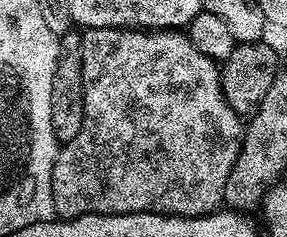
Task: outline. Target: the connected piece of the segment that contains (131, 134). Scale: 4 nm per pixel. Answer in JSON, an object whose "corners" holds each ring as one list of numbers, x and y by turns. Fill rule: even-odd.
{"corners":[[101,27,100,29,86,30,83,33,83,126,81,131,77,131,75,138,66,142,60,148,59,154,55,156,53,175,51,176,51,190,53,191,53,203,55,204,56,214,60,218,70,219,83,217,86,213,166,213,168,217,204,217,206,213,216,212,224,204,223,192,225,191,225,183,229,179,229,171,233,171,233,163,237,163,237,155,243,146,243,135,245,132,244,122,235,114,233,107,229,107,229,103,225,99,223,88,219,82,220,76,221,69,217,62,209,59,209,55,201,55,201,51,197,51,197,47,193,47,193,43,187,38,186,32,173,29,140,31,135,27,116,27,113,29]]}

